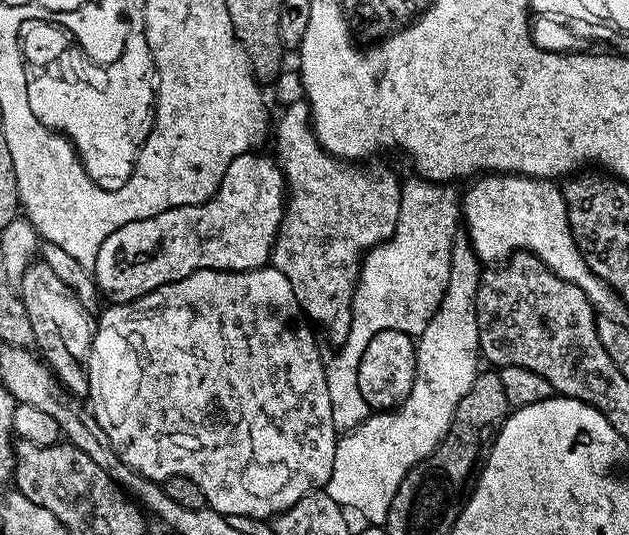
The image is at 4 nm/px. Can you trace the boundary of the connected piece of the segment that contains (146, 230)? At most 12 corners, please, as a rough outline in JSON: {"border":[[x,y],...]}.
{"border":[[239,155],[217,193],[111,231],[109,303],[195,271],[266,268],[280,165]]}

